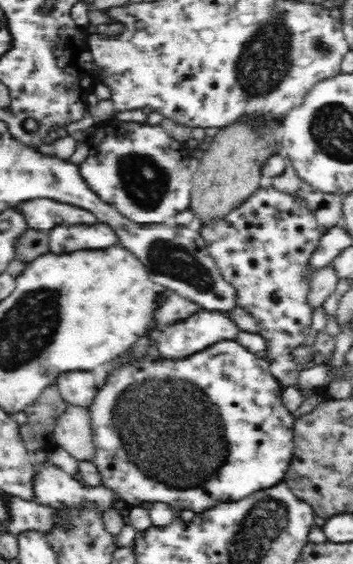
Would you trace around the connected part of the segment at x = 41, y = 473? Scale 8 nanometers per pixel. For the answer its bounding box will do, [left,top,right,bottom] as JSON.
[32,461,119,512]

